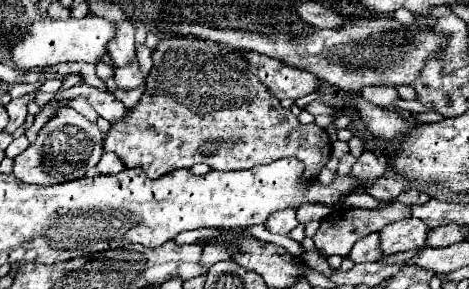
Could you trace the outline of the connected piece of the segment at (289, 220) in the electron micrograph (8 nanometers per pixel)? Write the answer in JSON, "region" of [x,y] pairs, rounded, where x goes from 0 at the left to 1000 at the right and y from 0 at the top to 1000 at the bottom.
{"region":[[[614,727],[614,734],[584,734],[584,747],[576,747],[576,761],[567,761],[567,789],[580,810],[614,810],[623,789],[635,782],[631,761],[631,734]]]}

